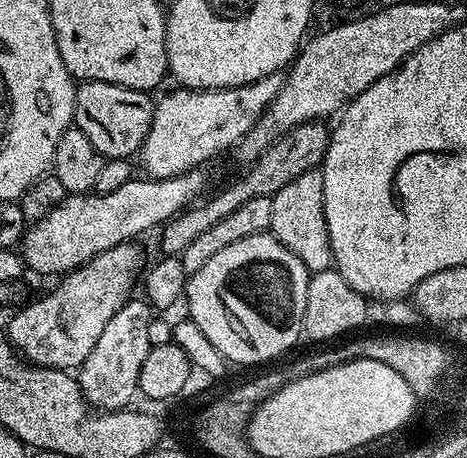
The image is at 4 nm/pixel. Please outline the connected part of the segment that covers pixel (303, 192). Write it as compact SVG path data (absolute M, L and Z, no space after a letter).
M316 168L297 176L281 188L281 192L270 197L273 204L273 220L270 233L275 235L301 264L311 273L332 269L331 245L329 244L329 228L325 224L325 180L322 169Z

